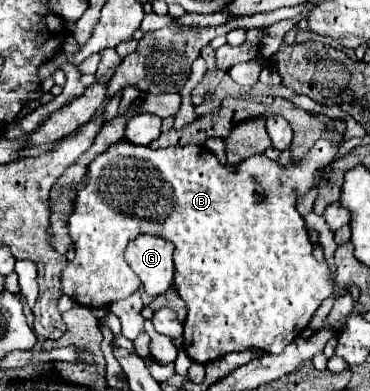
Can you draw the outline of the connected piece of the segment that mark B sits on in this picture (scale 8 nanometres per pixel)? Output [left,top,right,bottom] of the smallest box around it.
[61,138,347,364]

